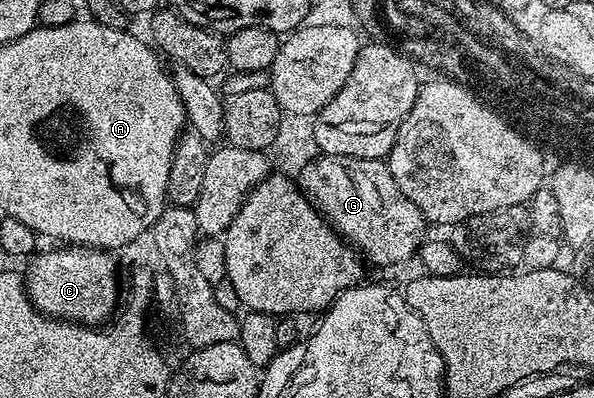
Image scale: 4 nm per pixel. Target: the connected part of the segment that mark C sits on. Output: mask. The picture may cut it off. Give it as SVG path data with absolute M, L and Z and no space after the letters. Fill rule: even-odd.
M53 246L50 252L38 251L28 261L28 264L30 263L29 273L26 271L23 276L25 292L29 295L31 303L44 316L51 316L55 320L68 320L71 324L104 325L119 308L117 264L113 261L113 256L112 251L104 248L82 248L80 246Z

